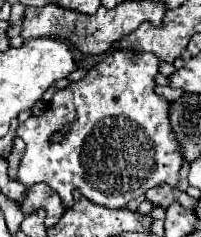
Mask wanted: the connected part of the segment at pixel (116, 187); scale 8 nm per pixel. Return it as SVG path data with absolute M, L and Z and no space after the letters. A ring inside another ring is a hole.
M112 52L98 66L88 70L82 80L58 90L48 102L44 114L30 116L18 126L18 136L26 142L26 152L18 168L18 180L26 186L46 182L60 194L64 208L74 206L74 190L94 204L124 208L130 200L142 196L160 182L176 186L184 158L176 136L170 130L170 104L154 94L154 76L158 74L158 64L160 60L154 58L154 54L138 52L132 58L130 52ZM56 132L62 132L64 138L60 142L50 142Z

